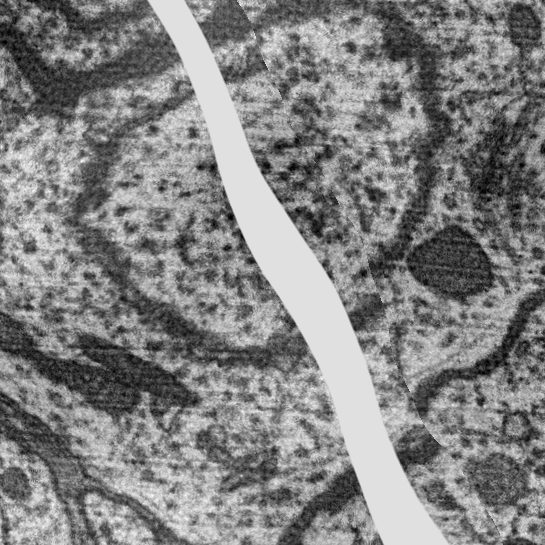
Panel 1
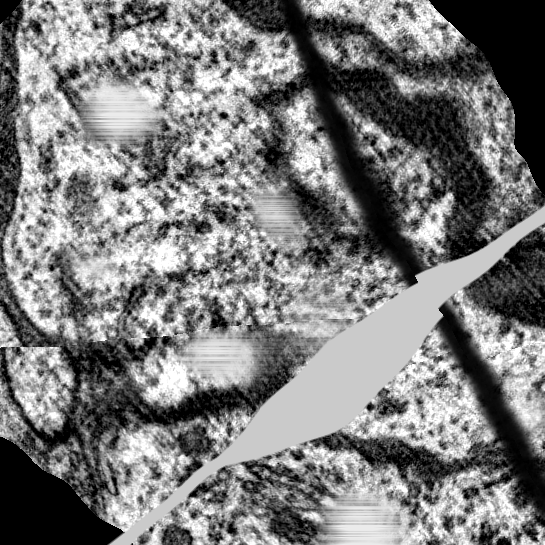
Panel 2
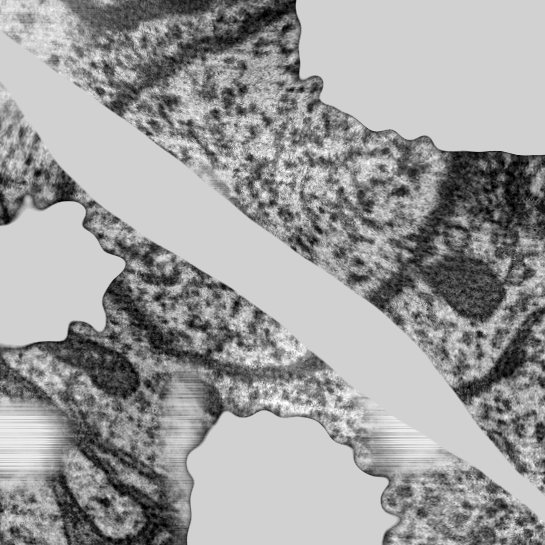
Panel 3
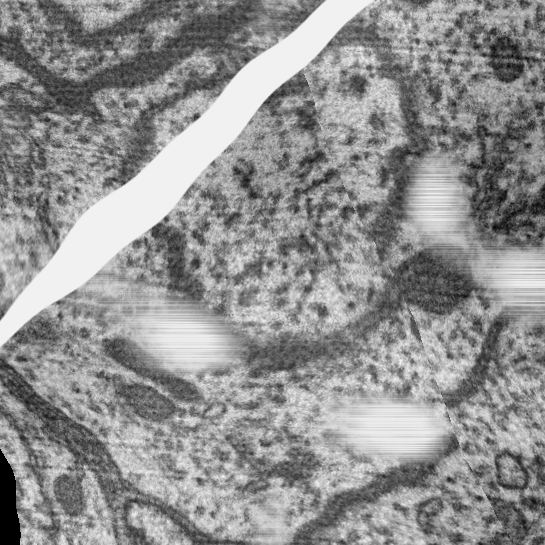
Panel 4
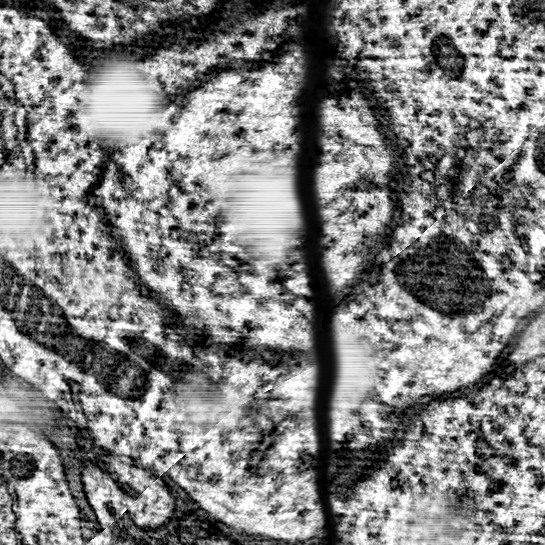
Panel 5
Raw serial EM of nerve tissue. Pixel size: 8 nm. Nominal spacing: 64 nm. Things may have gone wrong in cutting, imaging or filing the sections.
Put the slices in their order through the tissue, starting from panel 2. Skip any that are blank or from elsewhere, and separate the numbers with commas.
2, 4, 1, 5, 3

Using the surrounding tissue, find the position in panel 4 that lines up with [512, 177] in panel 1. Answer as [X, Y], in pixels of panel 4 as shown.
[512, 201]

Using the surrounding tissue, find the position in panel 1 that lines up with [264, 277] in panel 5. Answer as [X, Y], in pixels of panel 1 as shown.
[243, 291]

